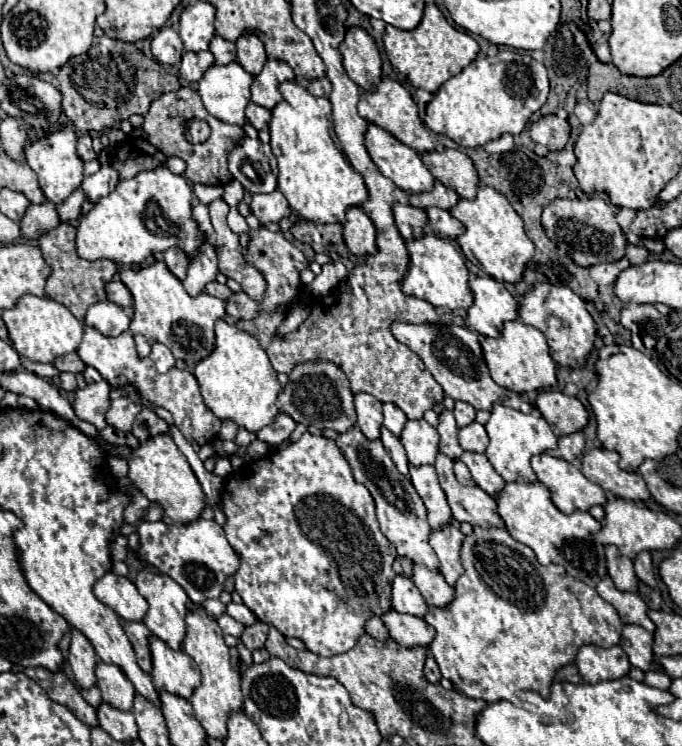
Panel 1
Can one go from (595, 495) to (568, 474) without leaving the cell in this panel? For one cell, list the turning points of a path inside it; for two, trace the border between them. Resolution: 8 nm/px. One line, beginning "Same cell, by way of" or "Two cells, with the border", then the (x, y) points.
Same cell, by way of (574, 492)

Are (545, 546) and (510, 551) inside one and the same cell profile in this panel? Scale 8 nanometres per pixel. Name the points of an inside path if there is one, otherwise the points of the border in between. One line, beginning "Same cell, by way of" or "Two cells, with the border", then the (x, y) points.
Two cells, with the border (504, 527), (511, 535), (511, 538), (529, 546), (535, 552), (537, 560), (542, 565), (560, 564), (571, 576), (586, 583)

